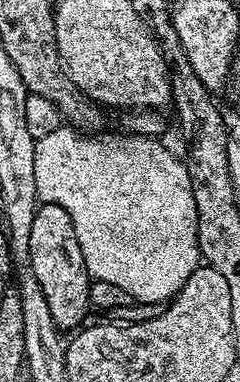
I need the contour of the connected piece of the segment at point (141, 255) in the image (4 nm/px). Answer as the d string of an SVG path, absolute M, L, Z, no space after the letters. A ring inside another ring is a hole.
M61 125L54 132L35 139L35 177L36 193L42 203L59 203L72 217L72 225L76 229L76 241L80 241L80 253L84 253L84 265L91 280L109 281L128 293L131 300L142 303L165 304L173 300L181 291L188 277L200 265L200 256L197 243L197 209L193 203L193 195L190 192L189 174L186 171L185 162L174 156L164 144L158 143L154 137L122 137L119 143L101 143L98 137L87 137L79 133L69 125Z

